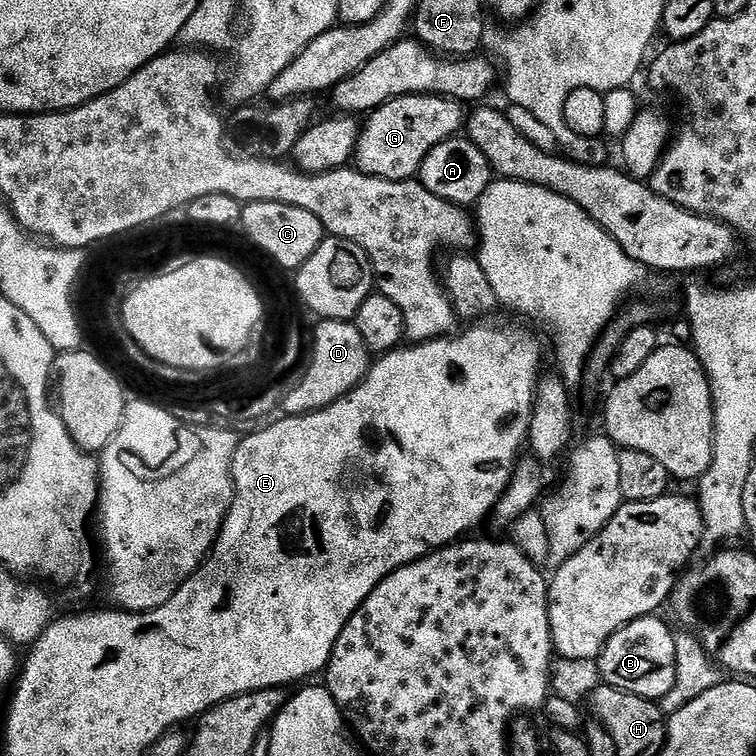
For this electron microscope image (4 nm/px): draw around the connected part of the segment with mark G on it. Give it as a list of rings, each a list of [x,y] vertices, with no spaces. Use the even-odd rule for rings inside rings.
[[[430,92],[421,96],[399,96],[386,102],[381,108],[375,108],[374,111],[367,113],[363,121],[354,157],[355,167],[368,176],[377,176],[387,180],[413,179],[419,173],[422,162],[426,162],[426,154],[430,154],[430,150],[434,150],[438,142],[446,142],[465,127],[466,112],[460,108],[463,107],[449,96]]]

